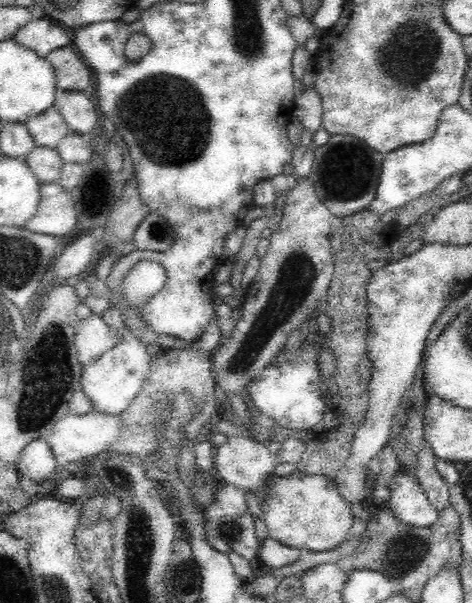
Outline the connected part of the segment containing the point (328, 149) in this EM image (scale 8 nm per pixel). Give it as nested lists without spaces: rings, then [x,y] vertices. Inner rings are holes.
[[[330,134],[325,145],[314,149],[312,168],[307,179],[313,182],[319,199],[330,212],[345,220],[361,209],[367,209],[376,196],[383,156],[358,137]]]

